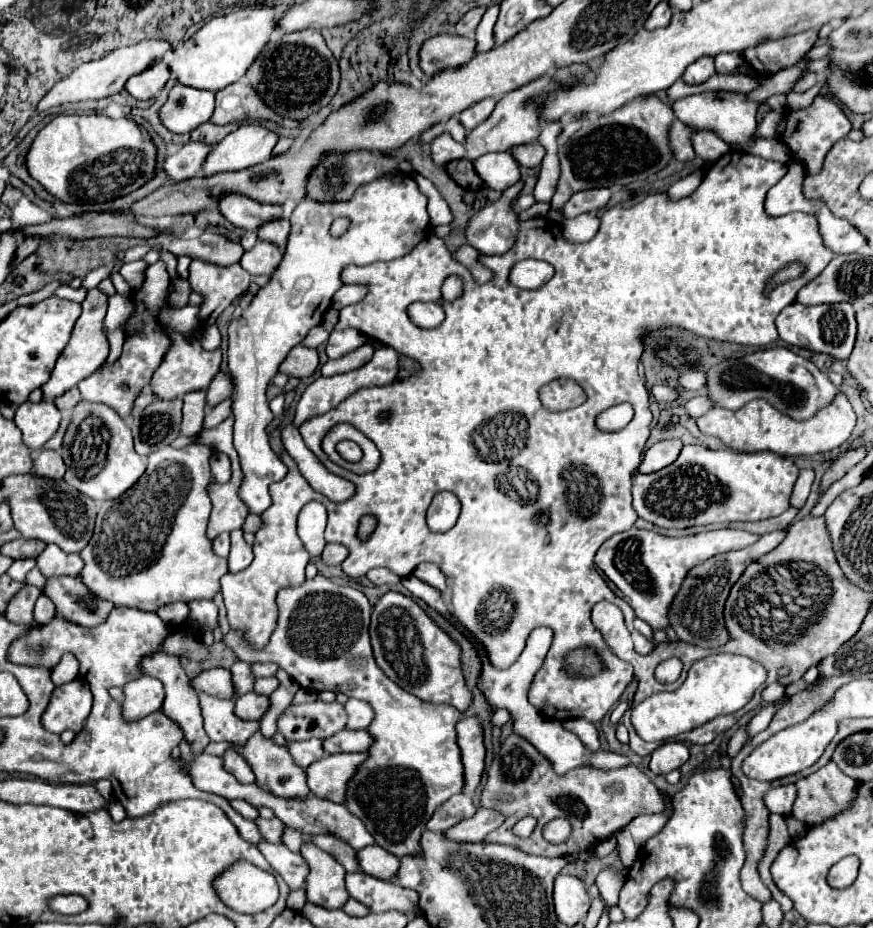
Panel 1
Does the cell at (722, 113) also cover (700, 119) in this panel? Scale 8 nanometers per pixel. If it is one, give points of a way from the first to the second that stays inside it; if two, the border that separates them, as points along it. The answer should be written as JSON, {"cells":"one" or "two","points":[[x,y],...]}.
{"cells":"one","points":[[702,117]]}

